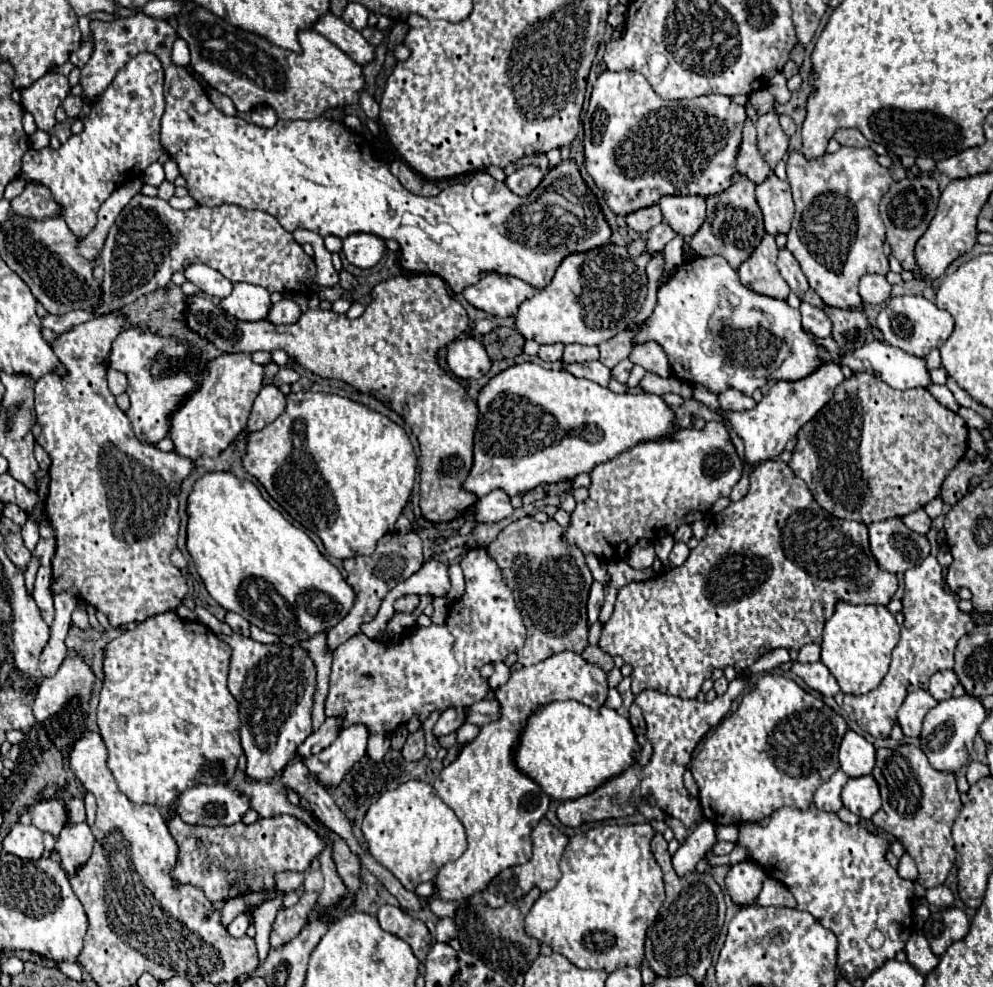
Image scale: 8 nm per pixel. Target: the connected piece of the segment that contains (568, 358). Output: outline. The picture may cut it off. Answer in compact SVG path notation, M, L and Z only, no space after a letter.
M568 344L564 350L564 362L588 362L598 360L598 346L584 346L584 344Z

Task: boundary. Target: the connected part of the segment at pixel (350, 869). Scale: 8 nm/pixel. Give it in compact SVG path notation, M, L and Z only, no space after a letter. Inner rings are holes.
M332 830L326 832L332 838L332 858L336 862L336 872L346 888L354 894L360 888L360 860L338 834L334 834Z

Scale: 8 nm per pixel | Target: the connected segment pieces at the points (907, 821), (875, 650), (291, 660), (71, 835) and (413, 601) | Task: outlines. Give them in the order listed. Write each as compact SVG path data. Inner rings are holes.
M902 744L896 748L876 750L872 776L878 782L882 796L882 808L872 816L874 826L902 842L906 854L910 854L918 866L918 882L924 888L942 884L954 866L950 828L962 808L954 774L934 770L918 746Z
M844 604L836 606L834 616L822 630L822 664L838 680L844 694L868 694L874 690L890 666L890 654L900 640L900 626L886 606Z
M242 634L226 638L232 648L228 690L238 702L242 748L248 758L246 776L270 780L288 760L296 758L296 748L312 734L312 706L316 692L316 666L304 648L284 648L262 644Z
M68 822L60 834L60 840L56 842L56 852L62 858L62 868L68 876L76 874L90 858L92 854L94 836L86 822L72 824Z
M406 594L406 596L402 596L394 602L394 608L396 608L396 612L410 612L410 610L416 608L416 604L418 604L418 596Z

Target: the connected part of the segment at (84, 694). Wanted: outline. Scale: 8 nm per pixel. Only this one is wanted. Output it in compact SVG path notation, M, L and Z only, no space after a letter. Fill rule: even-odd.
M70 652L64 658L58 674L42 680L34 702L36 720L42 722L58 714L70 700L90 702L94 694L94 684L94 672L86 666L86 662L82 662L82 654Z

